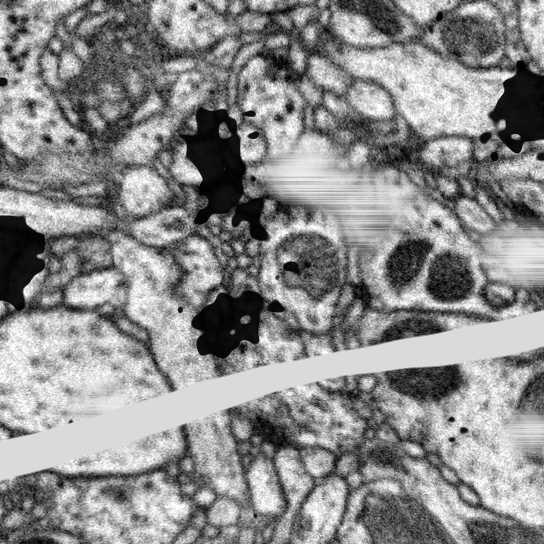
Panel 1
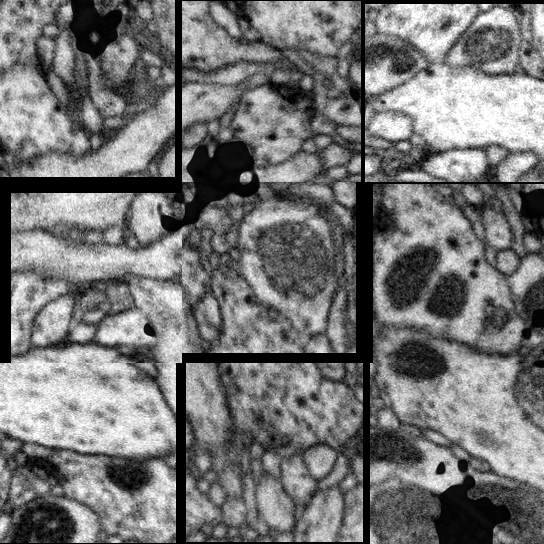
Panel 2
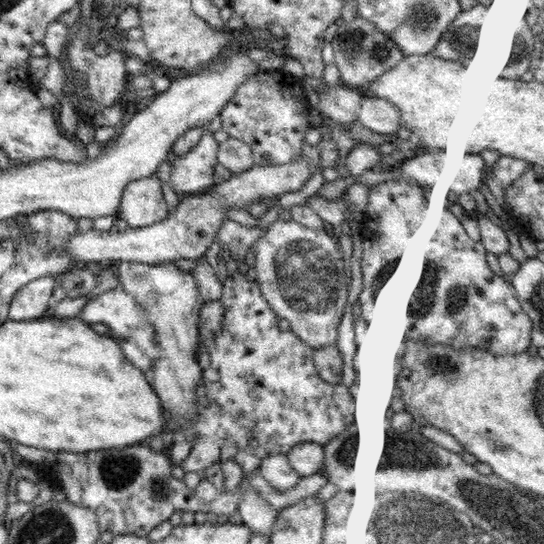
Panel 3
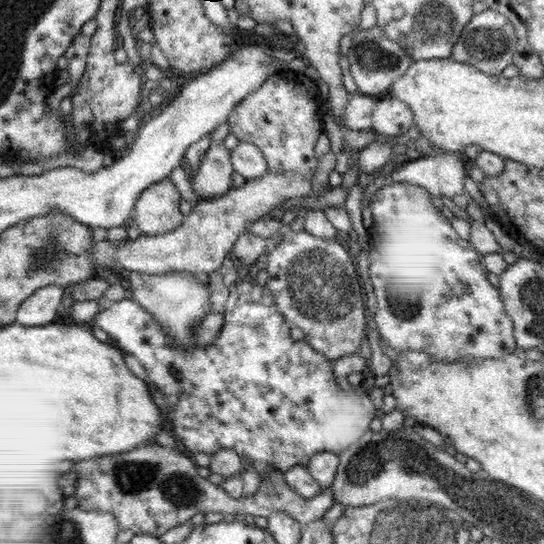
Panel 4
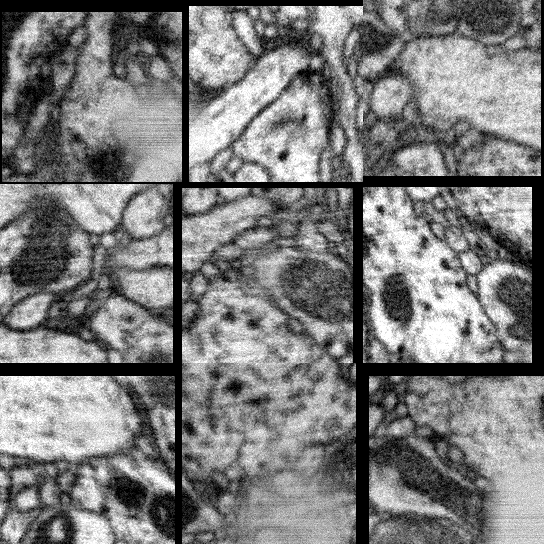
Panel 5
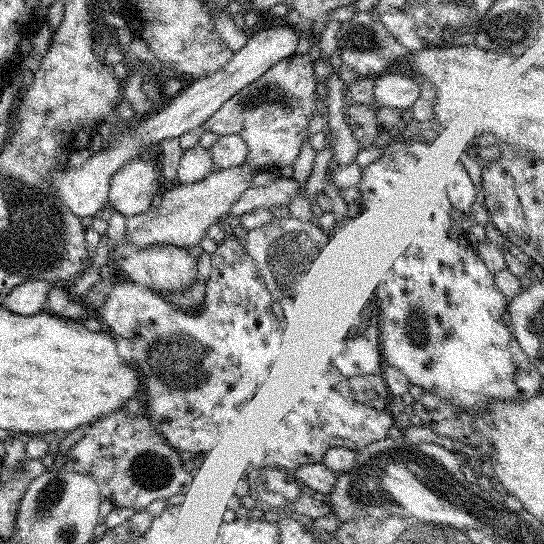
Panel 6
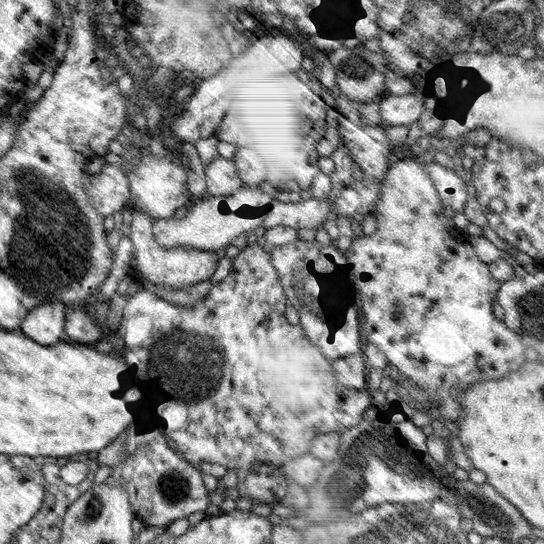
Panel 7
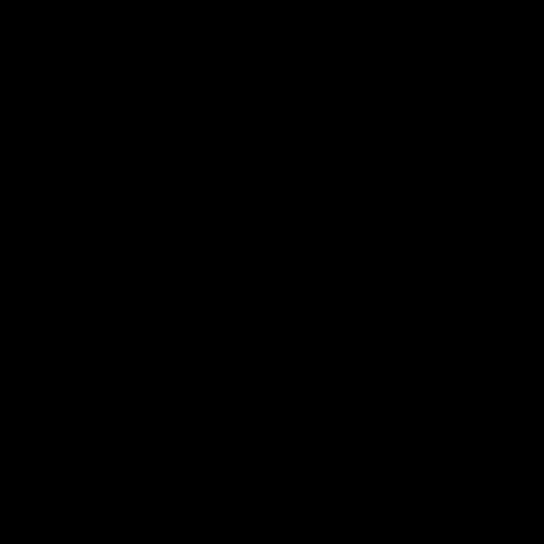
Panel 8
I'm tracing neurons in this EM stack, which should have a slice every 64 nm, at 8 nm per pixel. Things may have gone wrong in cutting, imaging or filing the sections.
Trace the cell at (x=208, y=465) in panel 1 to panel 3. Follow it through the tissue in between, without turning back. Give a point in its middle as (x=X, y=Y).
(x=170, y=298)

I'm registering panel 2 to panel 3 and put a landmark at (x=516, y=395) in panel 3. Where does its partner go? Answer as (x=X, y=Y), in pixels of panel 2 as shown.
(x=503, y=396)

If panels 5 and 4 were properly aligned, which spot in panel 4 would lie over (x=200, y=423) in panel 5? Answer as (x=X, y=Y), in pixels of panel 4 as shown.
(x=211, y=422)

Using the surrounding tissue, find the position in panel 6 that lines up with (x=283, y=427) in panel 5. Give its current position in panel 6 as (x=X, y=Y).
(x=300, y=428)

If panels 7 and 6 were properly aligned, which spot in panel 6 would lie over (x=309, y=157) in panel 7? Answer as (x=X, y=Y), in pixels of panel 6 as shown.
(x=296, y=137)

